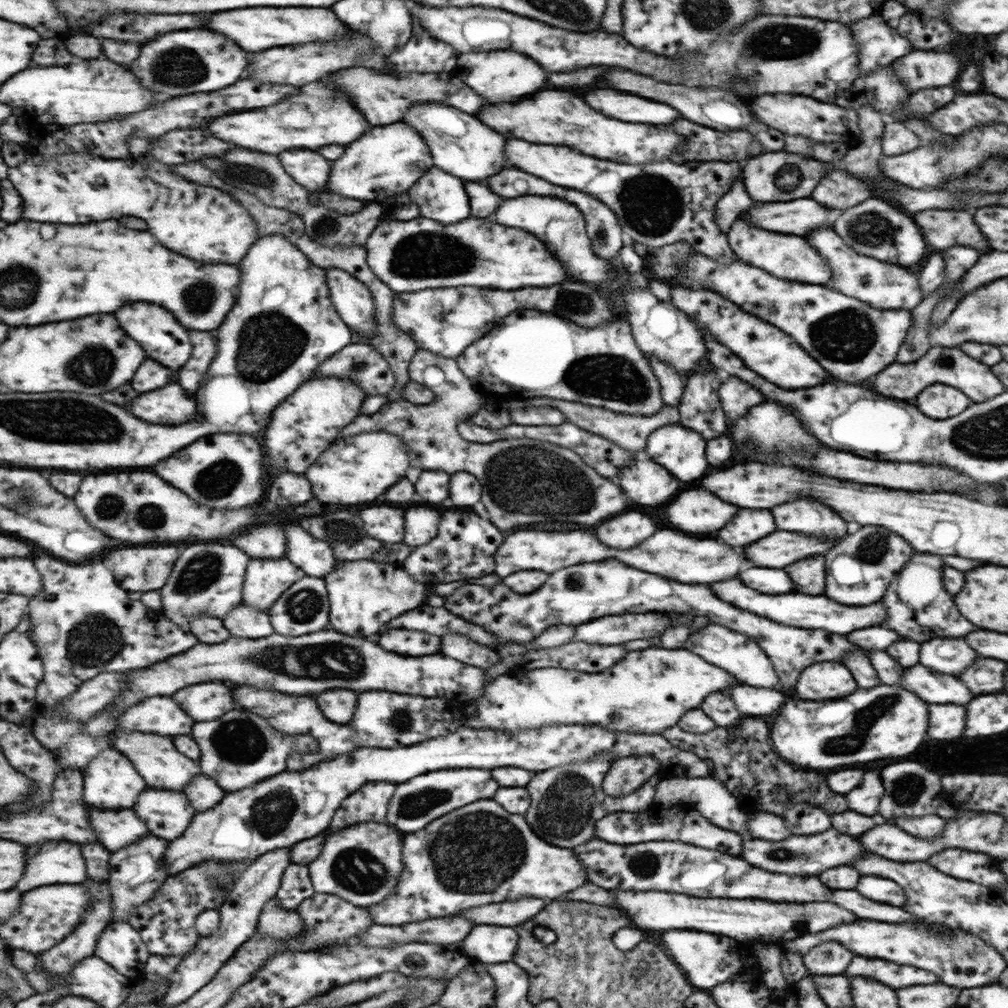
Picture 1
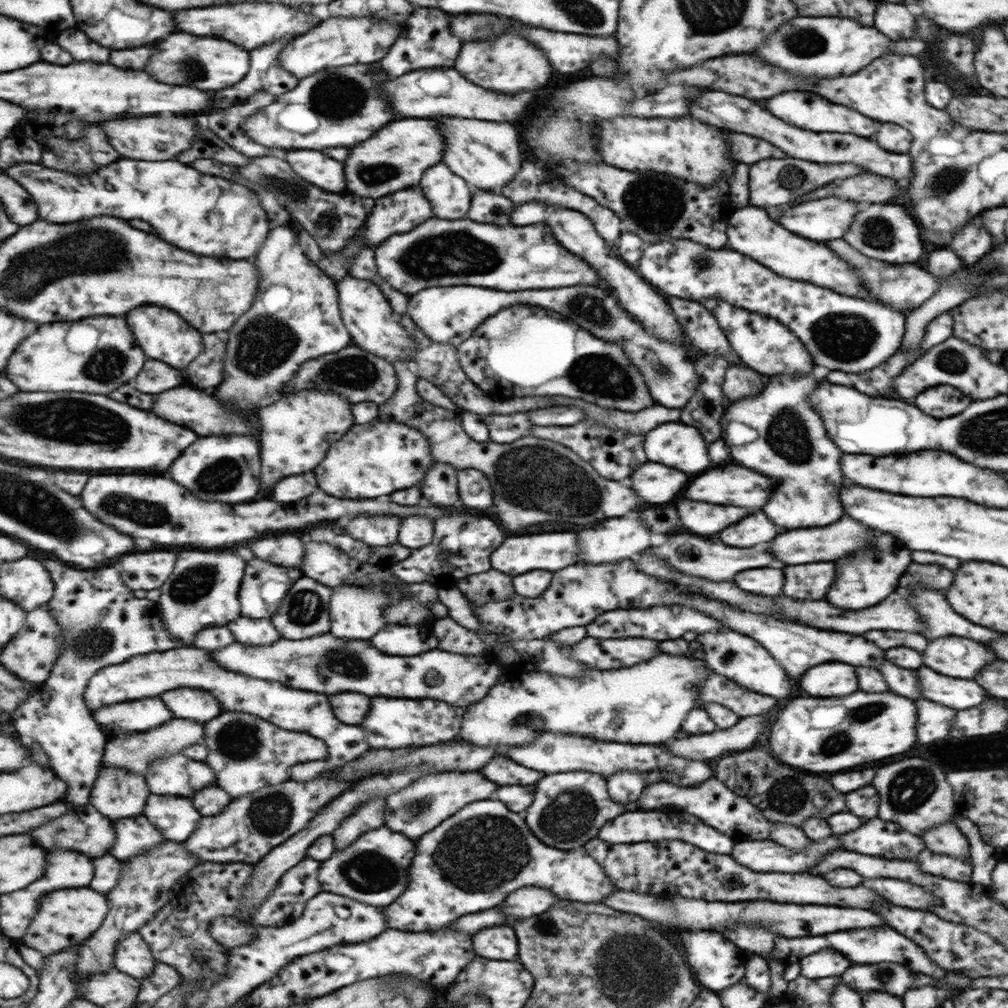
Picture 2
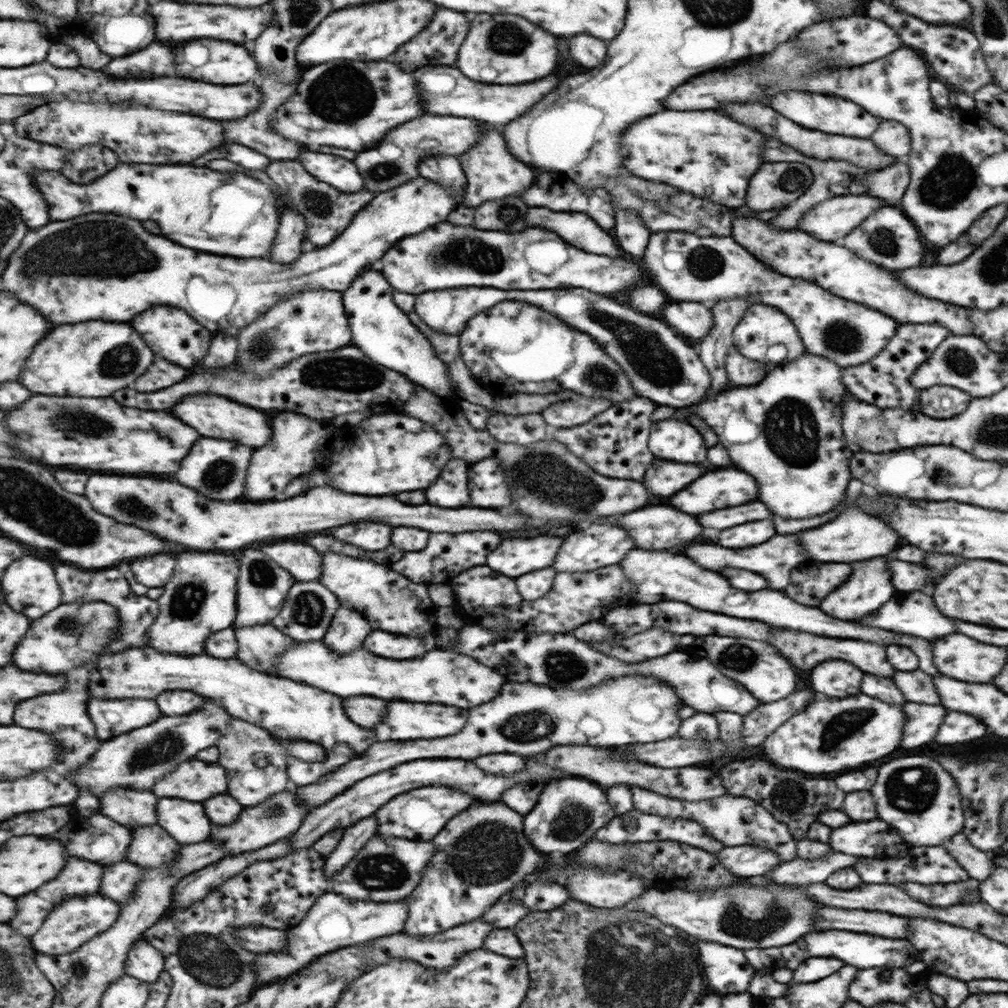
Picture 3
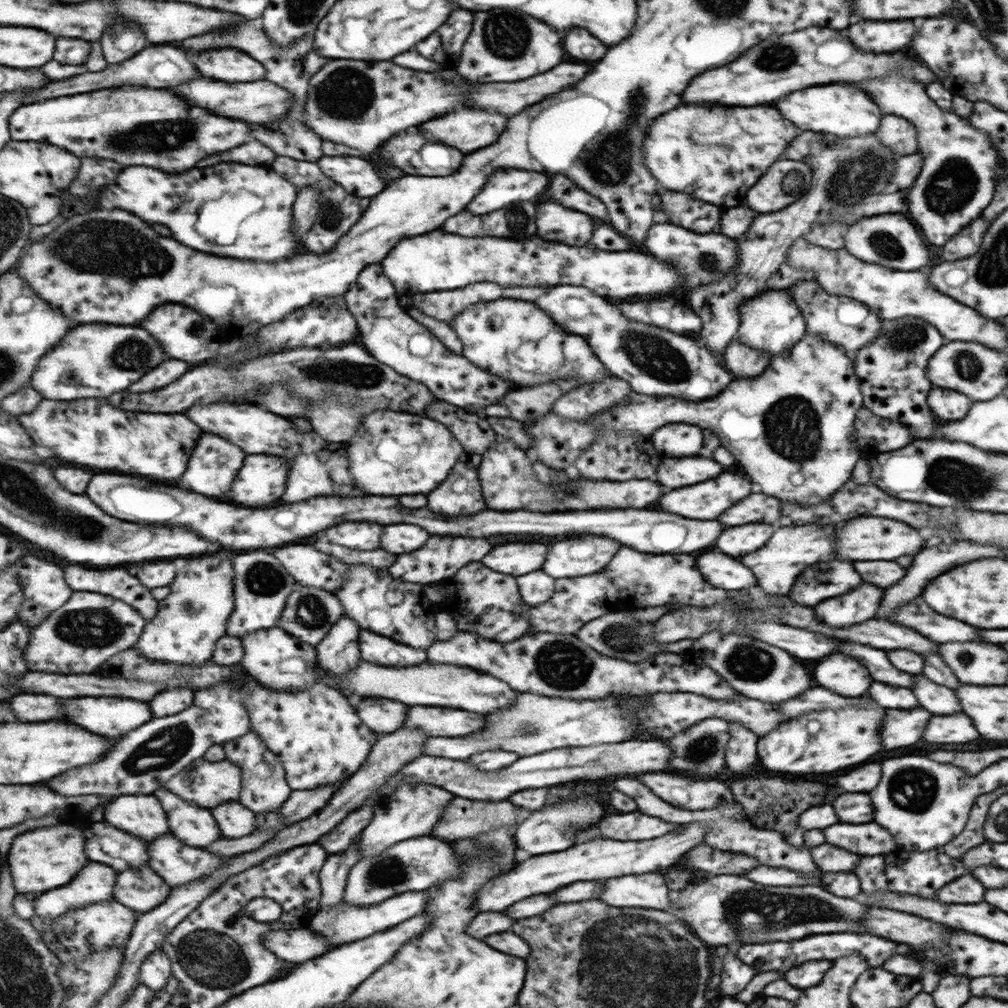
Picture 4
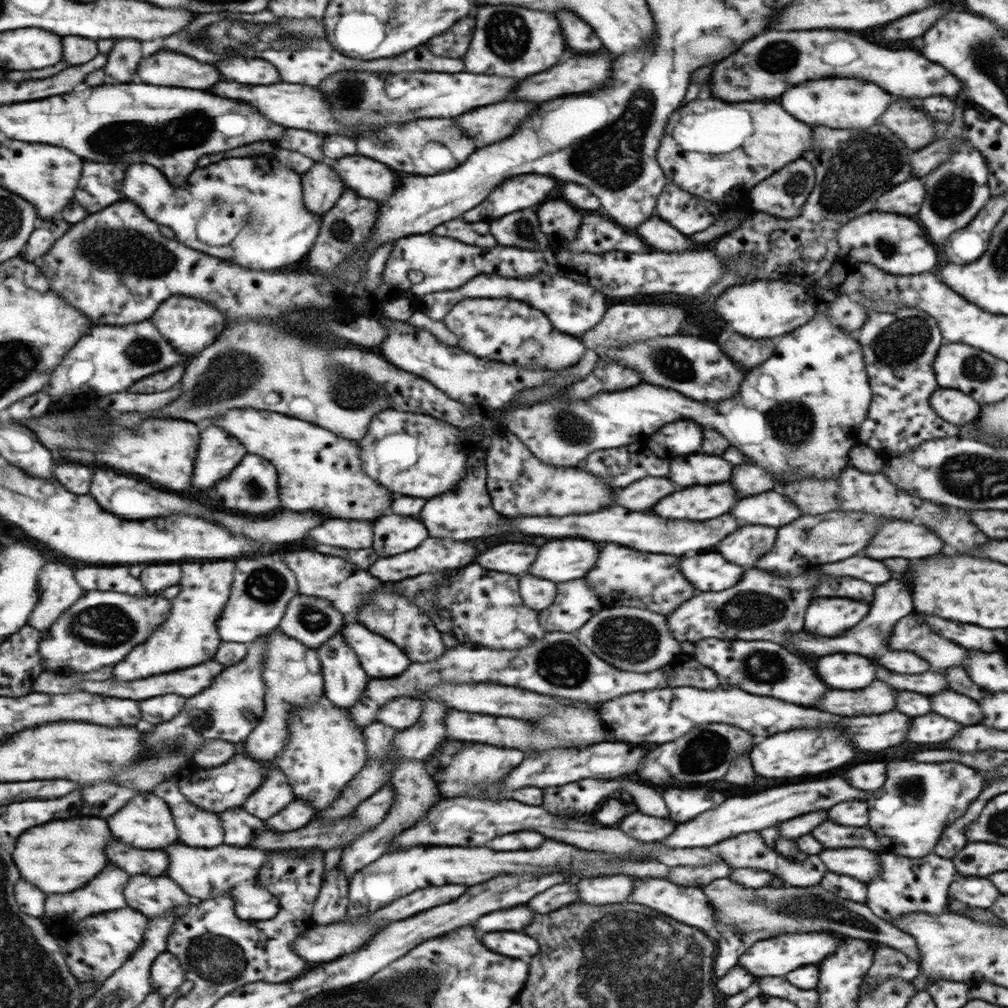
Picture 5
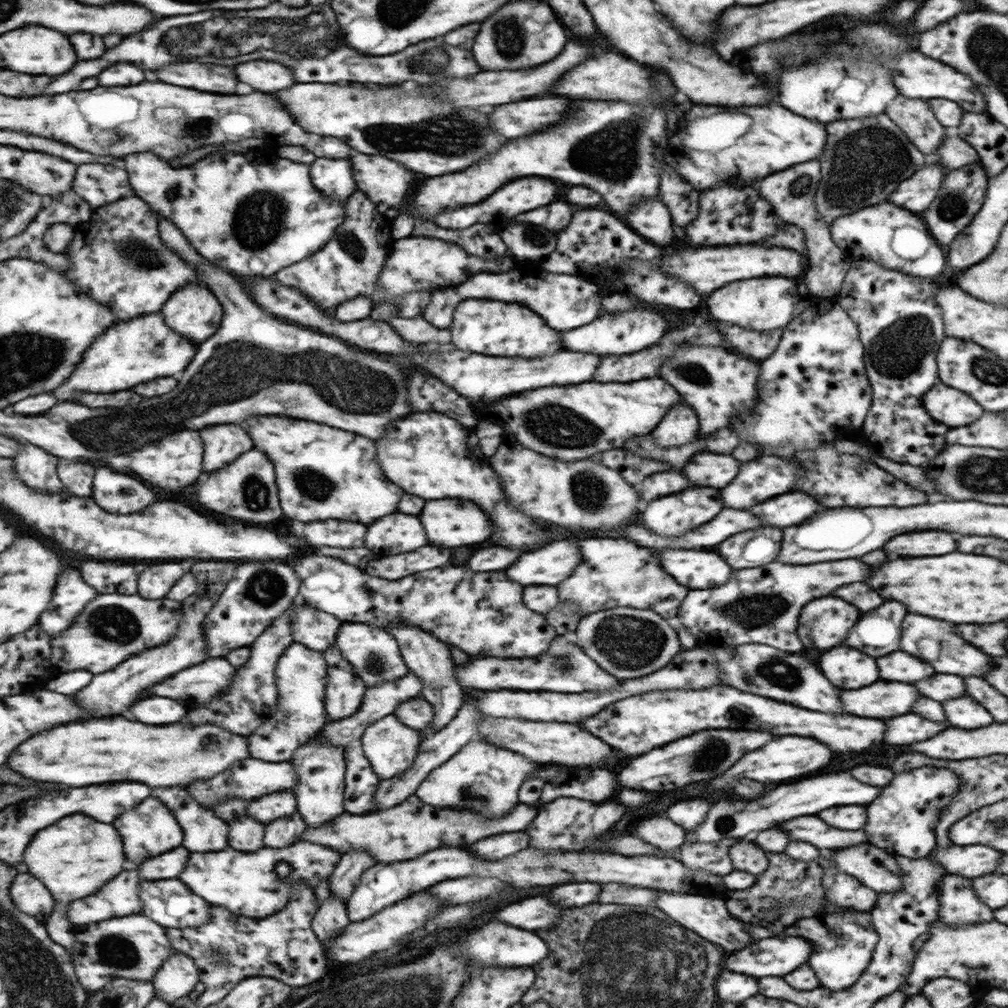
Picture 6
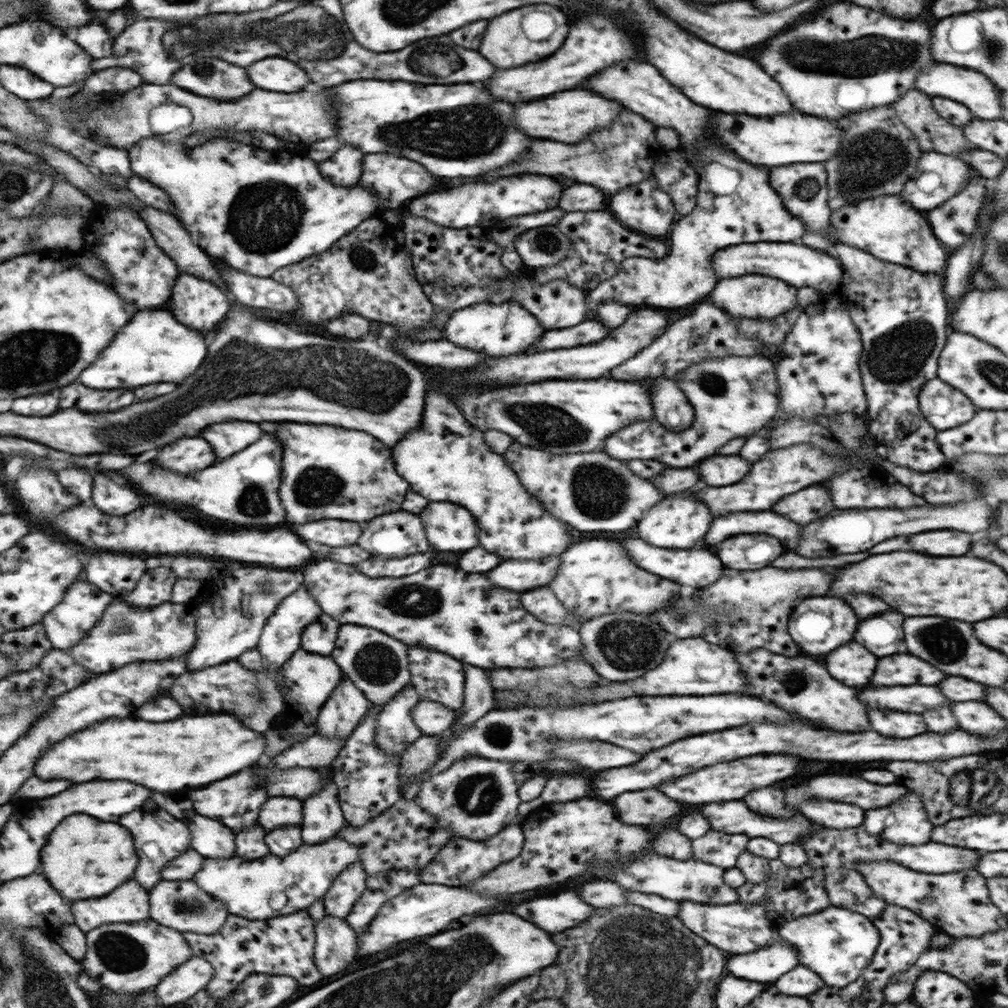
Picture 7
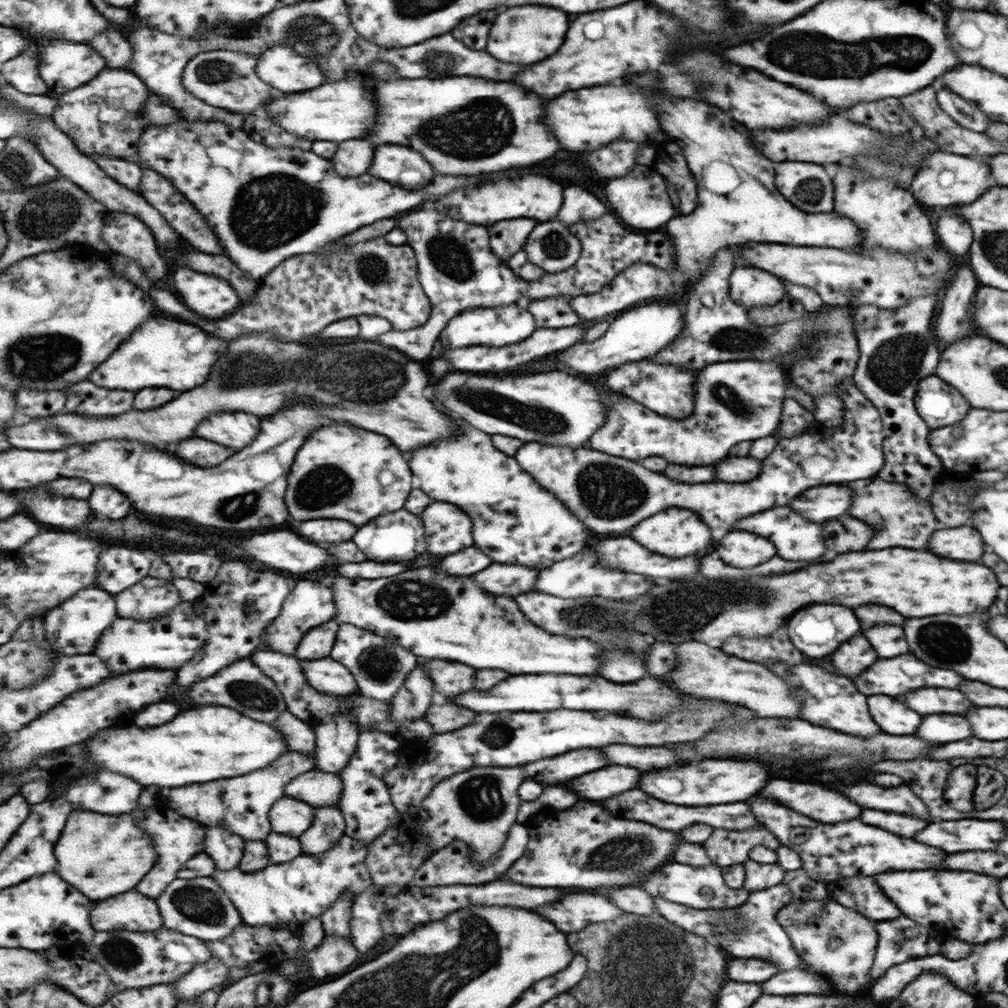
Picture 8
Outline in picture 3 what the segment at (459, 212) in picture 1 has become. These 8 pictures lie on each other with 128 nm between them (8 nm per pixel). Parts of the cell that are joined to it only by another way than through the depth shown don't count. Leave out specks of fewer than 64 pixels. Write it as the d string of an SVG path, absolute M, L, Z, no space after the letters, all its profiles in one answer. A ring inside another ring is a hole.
M453 155L423 157L423 161L418 164L417 176L431 179L449 190L457 190L466 182L463 169Z

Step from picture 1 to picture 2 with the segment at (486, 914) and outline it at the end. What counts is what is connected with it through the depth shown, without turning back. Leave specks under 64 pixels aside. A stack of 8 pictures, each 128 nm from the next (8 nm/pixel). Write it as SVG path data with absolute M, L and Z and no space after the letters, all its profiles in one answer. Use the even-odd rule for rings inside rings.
M527 886L527 888L515 890L515 894L511 894L511 898L507 898L507 902L503 902L501 912L509 920L527 918L545 912L557 900L555 894L549 890L543 890L537 886Z

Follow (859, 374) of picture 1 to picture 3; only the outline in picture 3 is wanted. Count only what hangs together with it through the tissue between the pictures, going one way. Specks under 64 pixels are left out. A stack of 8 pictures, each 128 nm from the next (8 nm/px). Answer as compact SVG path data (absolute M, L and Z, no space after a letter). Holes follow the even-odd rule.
M655 232L643 252L641 269L673 302L710 303L742 298L747 304L767 303L785 312L801 334L805 350L835 361L840 368L858 366L875 357L895 336L899 324L871 307L844 300L802 278L774 272L731 238L700 237L689 232Z

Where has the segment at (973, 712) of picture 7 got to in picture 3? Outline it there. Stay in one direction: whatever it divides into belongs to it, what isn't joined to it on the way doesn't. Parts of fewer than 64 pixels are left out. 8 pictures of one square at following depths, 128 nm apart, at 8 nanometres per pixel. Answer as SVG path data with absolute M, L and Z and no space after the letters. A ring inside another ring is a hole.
M921 670L895 672L893 682L903 692L905 700L909 700L909 702L931 704L931 706L939 706L941 704L931 678L925 672L921 672Z

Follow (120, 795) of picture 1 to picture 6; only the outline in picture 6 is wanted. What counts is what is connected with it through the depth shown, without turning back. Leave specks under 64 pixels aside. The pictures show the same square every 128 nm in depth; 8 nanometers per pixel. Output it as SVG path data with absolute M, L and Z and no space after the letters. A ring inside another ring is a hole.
M153 796L147 798L145 802L141 802L139 806L135 806L133 810L121 814L115 820L115 826L119 826L119 830L123 830L123 838L127 840L125 844L127 856L131 858L130 864L143 864L147 858L151 859L153 856L184 847L185 832L183 832L183 827L175 820L171 810L163 802L159 802L159 798L153 798Z

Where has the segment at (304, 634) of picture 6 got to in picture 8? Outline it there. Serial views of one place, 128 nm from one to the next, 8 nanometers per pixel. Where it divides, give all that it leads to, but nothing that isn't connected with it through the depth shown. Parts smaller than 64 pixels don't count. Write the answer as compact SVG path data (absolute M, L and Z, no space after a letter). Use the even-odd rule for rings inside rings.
M333 620L317 626L315 630L307 632L305 638L298 644L296 656L301 660L321 660L331 656L331 650L334 649L338 640L338 632L341 624L335 624Z

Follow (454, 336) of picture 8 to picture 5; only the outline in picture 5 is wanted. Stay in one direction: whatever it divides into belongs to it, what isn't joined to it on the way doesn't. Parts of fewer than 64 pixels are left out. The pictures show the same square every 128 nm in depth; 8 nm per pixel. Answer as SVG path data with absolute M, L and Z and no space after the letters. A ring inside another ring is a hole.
M471 298L461 300L451 308L442 322L449 332L457 336L461 350L479 354L479 358L499 360L499 362L519 362L519 366L535 366L545 370L563 368L575 364L583 354L583 342L580 335L555 332L549 320L539 312L517 300L489 300L489 298Z

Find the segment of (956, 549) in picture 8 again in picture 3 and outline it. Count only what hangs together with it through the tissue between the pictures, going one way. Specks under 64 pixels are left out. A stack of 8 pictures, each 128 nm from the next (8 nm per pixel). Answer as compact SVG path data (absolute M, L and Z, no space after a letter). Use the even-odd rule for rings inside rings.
M847 506L843 516L837 516L837 520L831 520L819 528L807 530L807 538L803 538L803 546L807 546L807 554L813 560L819 562L857 562L857 560L869 560L875 556L885 556L899 546L899 536L895 530L891 530L885 522L879 518L863 514L859 508Z

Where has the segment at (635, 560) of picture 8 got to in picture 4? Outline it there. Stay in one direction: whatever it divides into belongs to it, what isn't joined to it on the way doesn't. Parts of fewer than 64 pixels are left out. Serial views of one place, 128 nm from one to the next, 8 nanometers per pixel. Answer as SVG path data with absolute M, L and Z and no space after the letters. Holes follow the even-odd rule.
M719 552L699 556L699 574L703 574L711 586L721 590L745 590L755 582L751 570Z

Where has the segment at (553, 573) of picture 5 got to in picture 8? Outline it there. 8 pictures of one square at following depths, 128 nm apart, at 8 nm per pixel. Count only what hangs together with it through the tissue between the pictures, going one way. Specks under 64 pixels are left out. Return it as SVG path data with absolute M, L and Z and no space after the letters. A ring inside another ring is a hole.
M491 564L487 570L481 570L473 576L473 582L483 592L499 594L499 596L517 596L523 592L529 592L535 582L535 570L523 568L523 566L503 566L503 564Z

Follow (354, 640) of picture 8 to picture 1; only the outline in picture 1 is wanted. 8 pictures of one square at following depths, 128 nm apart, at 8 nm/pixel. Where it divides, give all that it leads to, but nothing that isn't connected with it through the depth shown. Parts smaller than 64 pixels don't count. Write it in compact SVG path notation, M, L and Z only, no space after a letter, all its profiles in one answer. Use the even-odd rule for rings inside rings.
M391 628L377 638L379 646L387 646L387 650L395 650L395 654L407 656L425 656L437 652L437 636L417 630Z

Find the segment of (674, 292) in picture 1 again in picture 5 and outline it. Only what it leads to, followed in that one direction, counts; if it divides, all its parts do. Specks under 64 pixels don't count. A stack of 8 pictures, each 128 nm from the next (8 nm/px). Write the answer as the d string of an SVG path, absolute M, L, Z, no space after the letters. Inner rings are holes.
M759 279L727 287L715 300L715 314L725 325L751 339L782 337L814 316L814 305L802 285L779 279Z

